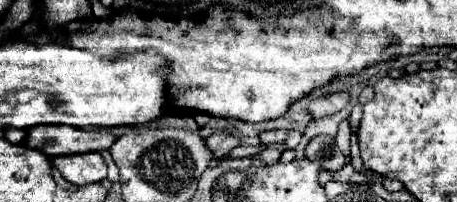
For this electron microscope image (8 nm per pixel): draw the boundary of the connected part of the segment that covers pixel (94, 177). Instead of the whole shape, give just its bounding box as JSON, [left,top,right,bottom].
[55,153,107,185]

